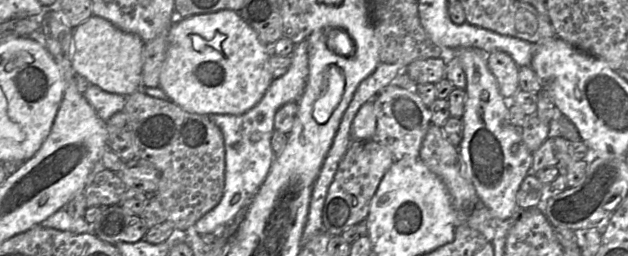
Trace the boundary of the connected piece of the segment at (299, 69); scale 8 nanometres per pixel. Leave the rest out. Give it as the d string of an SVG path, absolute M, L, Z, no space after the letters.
M303 40L294 47L291 54L292 62L287 73L272 81L262 99L252 109L242 115L210 114L210 120L222 131L225 145L225 187L221 201L212 210L202 216L192 227L192 231L203 237L215 237L217 233L235 221L246 210L257 191L267 178L275 159L271 146L274 133L274 117L277 110L286 103L297 102L301 98L309 75L308 42Z

